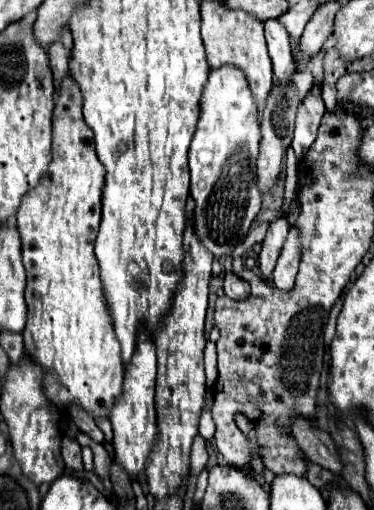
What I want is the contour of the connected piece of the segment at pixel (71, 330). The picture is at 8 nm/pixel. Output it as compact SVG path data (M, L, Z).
M72 76L62 80L54 118L52 118L52 160L46 176L32 188L18 206L18 232L22 238L22 258L28 276L26 304L28 322L22 332L24 352L44 368L44 392L46 396L62 406L80 404L92 416L110 416L116 396L122 394L124 364L120 356L120 344L106 312L106 300L102 296L102 280L98 272L98 260L94 256L94 236L102 216L102 184L106 170L94 152L94 134L82 118L82 92Z

